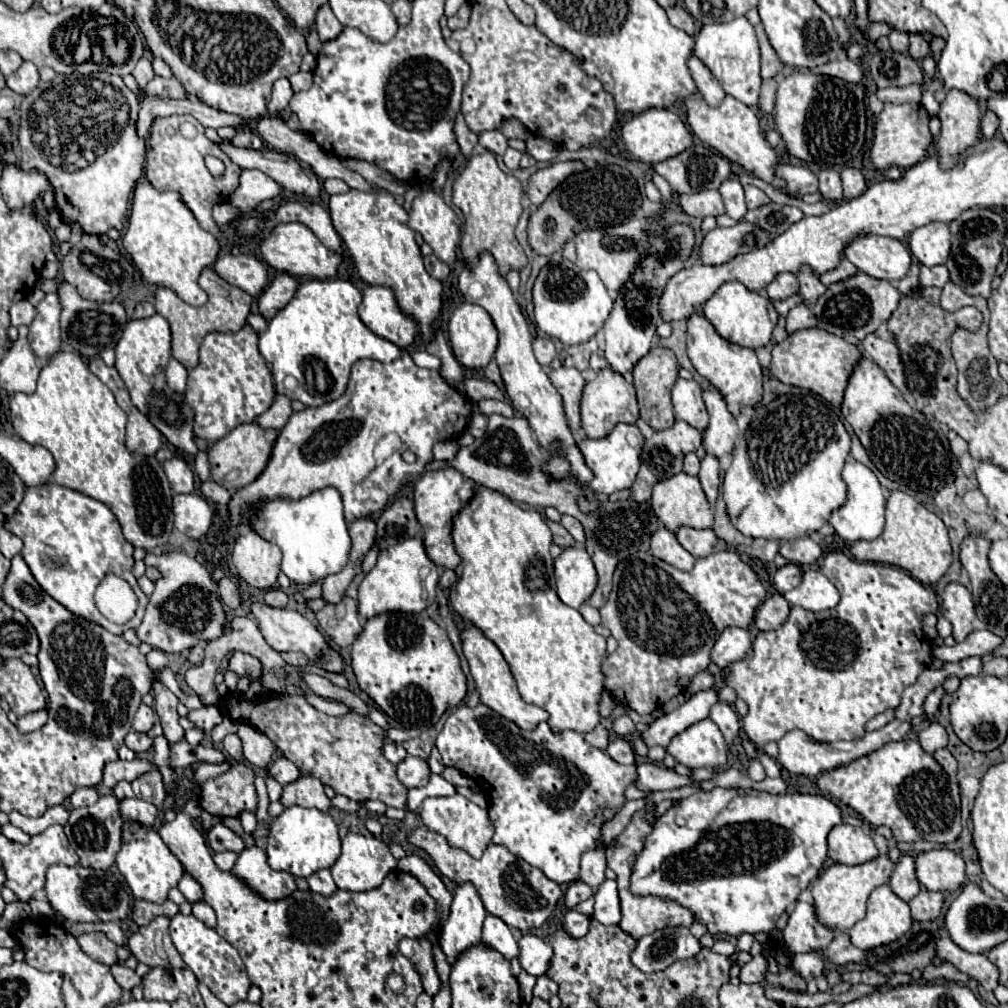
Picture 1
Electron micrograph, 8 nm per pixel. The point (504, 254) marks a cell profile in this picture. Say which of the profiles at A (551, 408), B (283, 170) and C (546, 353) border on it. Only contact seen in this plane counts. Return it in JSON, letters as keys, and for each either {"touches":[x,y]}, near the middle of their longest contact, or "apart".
{"A":{"touches":[494,261]},"B":"apart","C":"apart"}

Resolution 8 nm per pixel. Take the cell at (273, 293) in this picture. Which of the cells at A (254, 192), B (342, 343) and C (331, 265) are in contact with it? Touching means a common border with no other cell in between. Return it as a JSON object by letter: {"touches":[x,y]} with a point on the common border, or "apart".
{"A":"apart","B":{"touches":[287,303]},"C":{"touches":[289,273]}}

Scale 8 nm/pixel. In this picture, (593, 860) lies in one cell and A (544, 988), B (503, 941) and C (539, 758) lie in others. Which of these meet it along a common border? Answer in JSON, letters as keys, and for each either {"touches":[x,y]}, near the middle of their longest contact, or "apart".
{"A":"apart","B":"apart","C":{"touches":[582,854]}}

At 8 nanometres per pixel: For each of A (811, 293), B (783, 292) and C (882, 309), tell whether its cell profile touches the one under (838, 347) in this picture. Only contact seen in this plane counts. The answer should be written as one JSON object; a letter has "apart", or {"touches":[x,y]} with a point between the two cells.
{"A":"apart","B":"apart","C":{"touches":[838,335]}}

